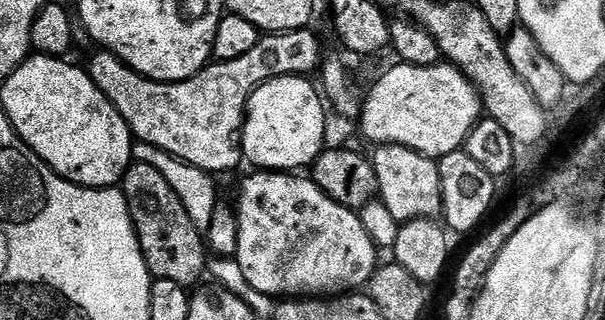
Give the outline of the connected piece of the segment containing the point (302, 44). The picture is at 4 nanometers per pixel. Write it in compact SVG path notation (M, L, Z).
M312 29L288 30L285 34L266 33L251 48L251 52L239 56L239 60L227 60L226 62L214 61L195 76L191 76L182 82L156 82L150 78L144 78L139 72L135 72L123 60L119 60L107 49L101 48L90 57L87 69L91 80L111 100L111 104L123 116L123 120L129 125L137 142L146 142L154 146L156 150L167 152L180 162L186 162L200 170L208 170L214 176L225 174L233 170L237 165L242 165L243 151L241 149L240 133L243 129L243 108L248 106L249 97L261 86L262 82L268 82L270 78L292 78L294 76L309 76L320 67L323 61L321 54L321 42L312 34Z

